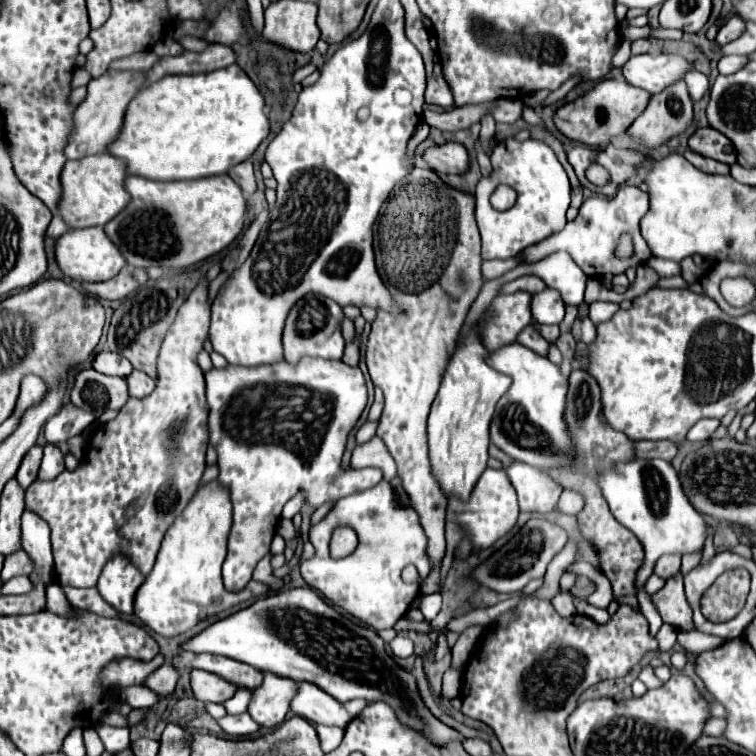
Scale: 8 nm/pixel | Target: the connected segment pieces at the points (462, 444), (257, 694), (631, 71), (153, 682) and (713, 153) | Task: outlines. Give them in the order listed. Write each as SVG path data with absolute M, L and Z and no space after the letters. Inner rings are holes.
M475 324L451 356L427 420L427 448L431 458L431 474L447 498L455 496L465 502L469 500L477 480L487 468L487 430L491 414L495 410L495 402L507 392L507 386L511 386L511 380L505 374L499 374L497 370L491 370L491 366L485 364L487 354L489 352L483 348Z
M269 672L263 684L253 690L249 714L260 726L275 728L285 720L297 686L299 684L295 680Z
M641 54L631 56L623 66L625 80L635 86L643 88L649 94L657 94L675 82L675 78L683 78L685 72L691 70L689 62L675 54Z
M163 664L159 670L155 670L155 674L151 674L151 678L147 678L145 686L153 688L159 696L167 696L175 690L177 680L179 680L179 672L171 664Z
M697 128L689 138L689 148L699 152L701 156L707 156L725 164L735 164L735 158L737 158L737 152L731 146L731 142L713 128Z

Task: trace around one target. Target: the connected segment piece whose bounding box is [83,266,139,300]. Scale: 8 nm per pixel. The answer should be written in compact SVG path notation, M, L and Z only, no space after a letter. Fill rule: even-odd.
M125 266L115 278L107 280L107 282L99 282L99 284L83 284L85 292L91 296L101 296L103 300L121 300L127 294L131 294L135 288L139 286L139 282L135 280L133 272L129 270L129 266Z

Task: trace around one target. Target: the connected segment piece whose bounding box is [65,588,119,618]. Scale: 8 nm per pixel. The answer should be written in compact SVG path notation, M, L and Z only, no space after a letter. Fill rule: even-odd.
M65 588L67 600L71 606L81 608L81 610L91 610L95 614L103 614L107 618L119 616L117 610L111 610L111 606L101 598L97 588Z

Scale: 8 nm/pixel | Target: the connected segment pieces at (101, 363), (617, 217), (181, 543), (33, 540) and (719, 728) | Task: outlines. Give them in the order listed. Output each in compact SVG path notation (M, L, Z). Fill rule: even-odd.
M99 352L93 360L93 368L97 372L109 374L109 376L121 376L121 378L131 374L131 370L133 370L133 366L127 364L125 358L115 352Z
M619 186L617 196L613 196L613 198L593 194L591 198L587 198L583 202L583 206L579 210L579 216L573 222L567 222L567 226L561 232L555 232L549 238L541 240L539 244L533 244L527 250L523 250L519 254L521 262L523 264L535 264L535 262L543 260L545 256L563 250L591 278L601 278L607 272L621 274L629 266L645 264L651 258L651 250L649 250L647 242L639 234L639 220L645 216L647 210L649 210L649 194L643 192L643 190L639 190L637 186ZM623 232L633 234L635 254L633 254L631 260L619 260L619 258L615 258L615 246L617 246L619 234L623 234Z
M213 480L201 484L187 508L169 526L157 562L147 574L135 596L135 616L161 636L177 636L193 628L203 616L223 612L235 604L257 598L267 592L265 584L249 582L241 592L229 592L221 580L221 566L227 554L227 538L231 532L231 498L229 490Z
M31 510L23 512L21 524L21 548L33 558L37 564L37 574L45 584L53 578L53 562L51 562L51 530L49 524Z
M711 718L711 720L707 722L707 726L705 726L705 734L709 734L709 736L721 736L721 734L725 732L725 726L727 726L725 720L721 720L721 718Z

